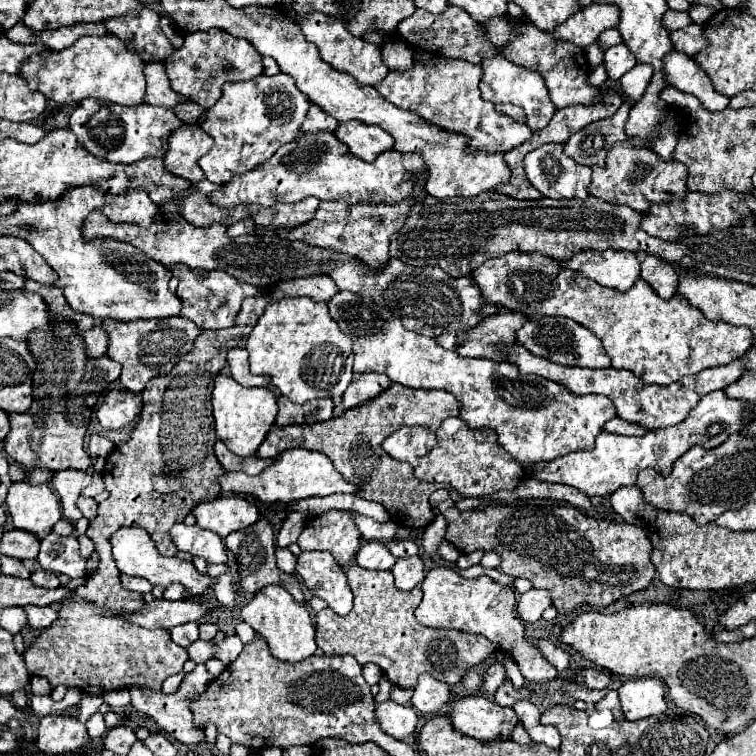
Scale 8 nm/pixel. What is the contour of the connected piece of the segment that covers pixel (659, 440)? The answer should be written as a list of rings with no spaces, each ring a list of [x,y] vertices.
[[[712,391],[706,397],[702,397],[702,401],[692,409],[688,419],[684,419],[680,425],[654,429],[642,437],[614,435],[602,431],[600,437],[596,437],[596,445],[592,451],[568,453],[554,461],[542,461],[538,465],[530,465],[526,469],[526,475],[538,481],[576,487],[588,497],[612,495],[622,485],[636,485],[636,477],[642,469],[652,467],[662,475],[670,475],[674,461],[682,457],[690,447],[700,445],[704,449],[714,449],[722,441],[726,441],[730,433],[740,433],[744,429],[742,407],[744,405],[740,401],[726,397],[724,391]]]

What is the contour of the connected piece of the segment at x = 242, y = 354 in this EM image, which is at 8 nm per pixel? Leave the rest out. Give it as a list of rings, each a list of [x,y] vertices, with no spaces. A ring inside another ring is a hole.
[[[236,347],[232,351],[228,351],[228,367],[230,367],[230,375],[244,387],[268,387],[266,377],[258,377],[252,375],[248,369],[248,351],[242,347]]]

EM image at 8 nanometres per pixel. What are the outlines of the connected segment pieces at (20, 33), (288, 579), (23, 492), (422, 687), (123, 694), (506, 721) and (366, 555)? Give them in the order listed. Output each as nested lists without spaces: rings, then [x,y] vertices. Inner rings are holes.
[[[18,23],[12,29],[8,29],[6,37],[10,41],[14,41],[14,43],[36,43],[38,41],[38,33],[34,33],[32,29],[28,29],[24,23]]]
[[[260,517],[258,523],[254,523],[252,527],[244,529],[244,531],[236,531],[236,533],[230,533],[226,541],[226,547],[234,553],[236,557],[236,563],[238,563],[238,573],[240,573],[240,589],[242,593],[258,593],[260,589],[272,585],[272,583],[278,583],[282,585],[290,595],[294,595],[294,599],[304,605],[304,595],[302,595],[302,589],[300,589],[300,583],[296,579],[296,575],[288,575],[284,571],[280,571],[276,567],[276,559],[274,559],[274,531],[270,527],[270,523]]]
[[[28,481],[12,483],[6,505],[14,527],[36,535],[40,541],[62,519],[60,499],[48,485],[30,485]]]
[[[424,673],[420,675],[420,681],[414,687],[414,695],[410,699],[410,705],[416,711],[434,713],[438,711],[446,701],[450,701],[450,691],[446,683],[436,681],[432,675]]]
[[[116,689],[116,691],[104,693],[102,697],[104,697],[104,703],[110,705],[110,709],[130,705],[130,691],[128,691],[128,689]]]
[[[482,695],[462,697],[452,703],[450,717],[460,733],[480,741],[508,741],[520,723],[510,707],[500,707]]]
[[[368,541],[360,547],[356,553],[356,565],[370,569],[370,571],[380,571],[380,569],[392,569],[396,558],[390,555],[384,543],[380,541]]]

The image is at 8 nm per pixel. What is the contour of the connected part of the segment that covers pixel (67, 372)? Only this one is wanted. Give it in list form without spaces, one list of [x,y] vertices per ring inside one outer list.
[[[26,281],[24,291],[38,293],[44,299],[44,303],[48,305],[48,311],[52,313],[52,321],[56,321],[56,337],[28,337],[28,341],[26,341],[26,345],[34,353],[34,361],[36,361],[36,369],[34,369],[34,375],[32,375],[32,397],[34,397],[34,401],[30,405],[28,413],[20,413],[20,415],[12,413],[10,415],[10,433],[4,439],[4,451],[12,461],[22,465],[24,469],[48,467],[54,473],[64,471],[64,469],[86,471],[92,465],[92,461],[90,461],[88,453],[84,451],[84,433],[88,429],[90,415],[92,415],[92,409],[98,401],[98,395],[104,393],[106,387],[120,377],[120,363],[112,361],[106,355],[92,361],[92,357],[88,357],[88,353],[84,353],[84,341],[80,341],[80,331],[92,329],[96,321],[94,321],[94,317],[76,313],[66,303],[60,289],[56,289],[54,285],[40,285],[36,281]]]

